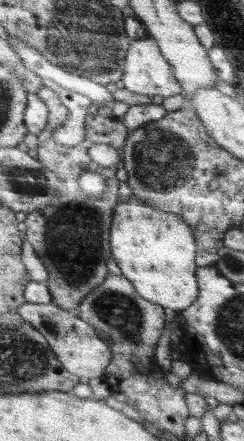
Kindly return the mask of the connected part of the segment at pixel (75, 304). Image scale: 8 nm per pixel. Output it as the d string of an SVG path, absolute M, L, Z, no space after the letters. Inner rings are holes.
M44 87L42 90L39 92L40 98L42 100L45 100L48 103L48 106L50 107L51 110L51 115L50 115L50 120L48 123L48 126L45 128L44 132L41 132L38 136L39 138L39 146L38 146L38 158L48 167L52 172L56 172L57 175L61 178L61 187L59 188L59 196L56 197L48 206L46 209L40 209L37 210L36 212L29 213L27 215L27 218L25 222L27 223L28 226L28 231L26 232L28 235L28 241L35 247L35 250L38 252L38 255L40 258L42 258L42 261L44 264L46 264L46 267L48 268L48 271L50 272L50 281L48 282L53 294L53 301L58 304L62 309L68 310L68 312L74 313L75 310L80 310L82 306L82 302L86 300L90 295L90 293L93 292L94 289L97 289L100 285L102 285L106 280L108 280L110 276L110 268L108 268L108 262L114 258L114 254L112 254L112 244L113 244L113 224L114 224L114 219L115 219L115 212L117 209L117 206L121 203L120 202L120 180L116 177L116 174L118 174L118 170L122 170L122 168L125 168L125 146L126 143L128 142L129 136L131 135L131 132L128 128L128 125L124 122L123 119L118 119L115 118L114 116L108 117L108 116L102 116L98 115L96 113L91 113L88 117L87 120L87 137L86 140L78 146L70 146L69 148L66 147L66 145L61 145L60 143L55 140L54 138L54 131L62 125L65 125L65 122L69 119L69 114L68 112L68 106L64 104L63 98L58 94L57 92L54 92L52 88ZM96 144L110 144L114 148L117 148L120 151L120 156L121 156L121 162L120 164L116 166L102 166L101 164L98 164L90 154L90 149L96 145ZM85 172L100 172L102 173L105 177L106 180L108 181L109 187L106 189L105 192L105 197L103 198L103 202L99 201L98 198L91 199L91 196L83 189L83 186L81 185L80 182L80 177L85 173Z

